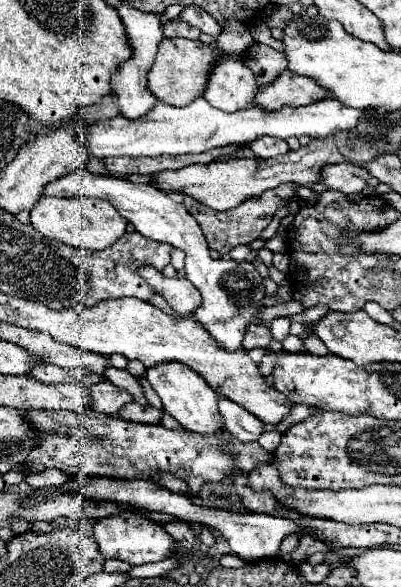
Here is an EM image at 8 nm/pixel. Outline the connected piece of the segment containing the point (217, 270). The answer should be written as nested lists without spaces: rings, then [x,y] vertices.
[[[82,169],[50,181],[44,187],[44,195],[52,195],[52,197],[84,195],[84,197],[106,199],[144,237],[182,249],[186,253],[186,267],[184,267],[186,279],[190,279],[202,293],[202,305],[194,311],[194,319],[212,335],[216,345],[222,347],[224,351],[228,353],[244,351],[242,339],[244,339],[246,327],[258,319],[260,311],[264,311],[262,301],[266,297],[266,291],[264,291],[262,277],[252,261],[212,259],[204,233],[200,225],[196,223],[196,219],[186,211],[184,203],[174,203],[172,199],[168,199],[166,193],[160,193],[160,189],[156,187],[136,185],[128,179],[96,175]]]

